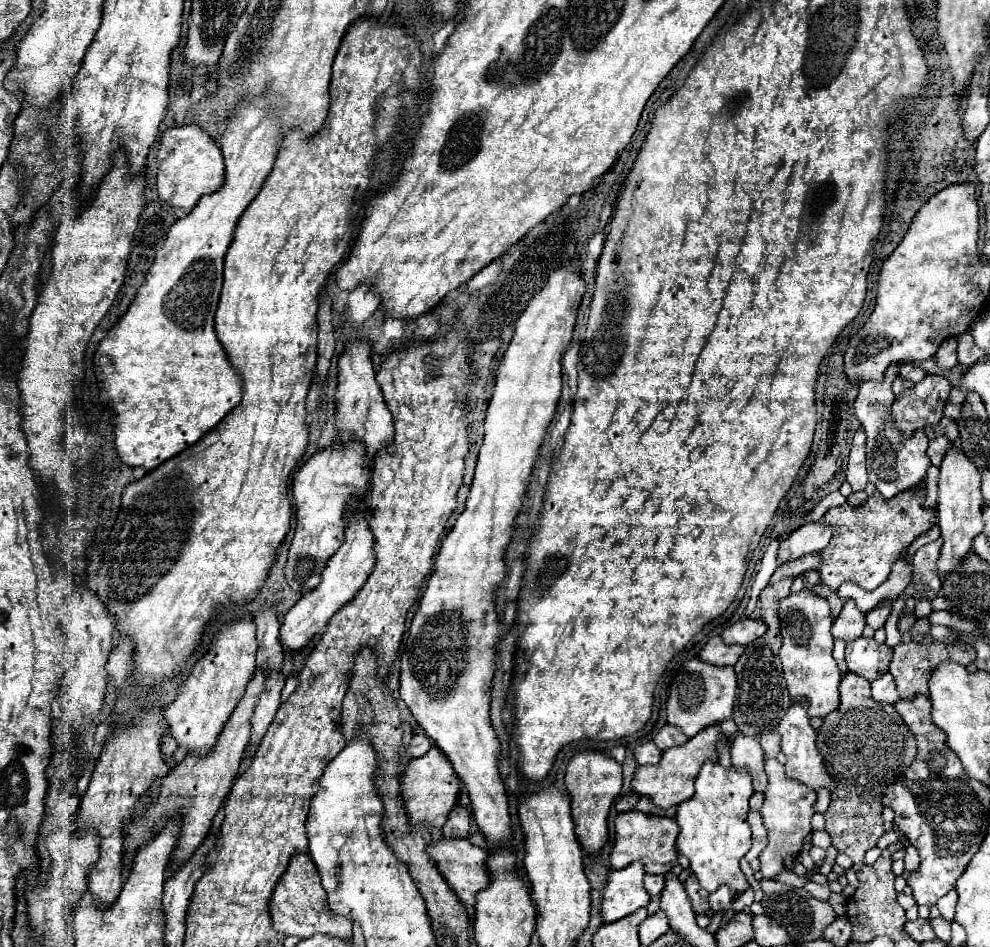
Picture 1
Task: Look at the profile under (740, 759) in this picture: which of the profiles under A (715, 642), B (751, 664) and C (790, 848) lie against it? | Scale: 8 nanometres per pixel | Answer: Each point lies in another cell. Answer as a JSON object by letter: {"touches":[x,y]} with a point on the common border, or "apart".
{"A":"apart","B":{"touches":[749,735]},"C":{"touches":[763,765]}}

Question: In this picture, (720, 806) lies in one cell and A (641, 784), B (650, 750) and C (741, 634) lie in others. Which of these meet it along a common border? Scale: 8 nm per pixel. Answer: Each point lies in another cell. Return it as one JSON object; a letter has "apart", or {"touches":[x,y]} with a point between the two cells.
{"A":{"touches":[695,778]},"B":"apart","C":"apart"}

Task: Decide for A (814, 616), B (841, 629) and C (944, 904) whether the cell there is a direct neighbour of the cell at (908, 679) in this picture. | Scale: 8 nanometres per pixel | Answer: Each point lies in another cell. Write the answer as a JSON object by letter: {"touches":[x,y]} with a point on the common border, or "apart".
{"A":"apart","B":"apart","C":"apart"}

